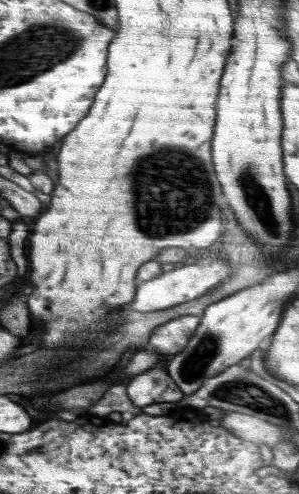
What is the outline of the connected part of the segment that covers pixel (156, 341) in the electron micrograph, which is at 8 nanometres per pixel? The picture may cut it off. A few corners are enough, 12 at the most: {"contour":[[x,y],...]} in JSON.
{"contour":[[200,317],[174,318],[158,326],[149,346],[172,356],[181,352]]}

